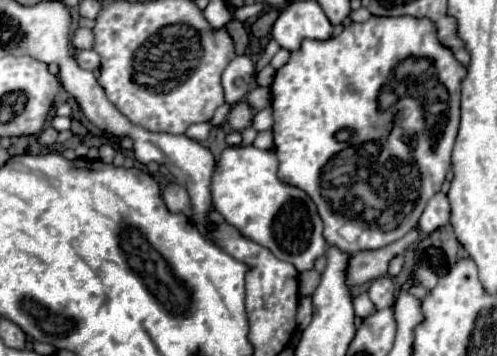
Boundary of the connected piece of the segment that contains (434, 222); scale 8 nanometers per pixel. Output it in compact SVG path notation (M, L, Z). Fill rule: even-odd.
M437 192L425 206L421 218L419 218L419 230L425 234L431 234L433 230L449 224L451 212L449 212L449 200L443 192Z

